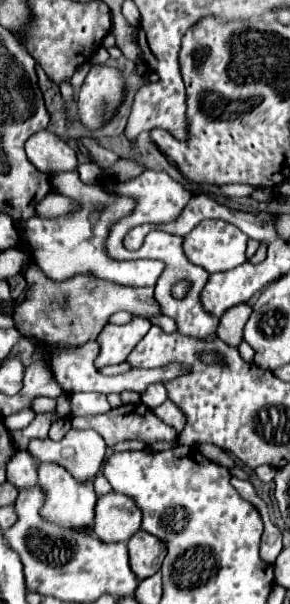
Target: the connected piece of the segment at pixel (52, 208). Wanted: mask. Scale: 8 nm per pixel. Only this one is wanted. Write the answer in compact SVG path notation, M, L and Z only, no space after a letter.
M51 191L51 195L47 195L41 203L37 203L35 213L41 217L59 217L63 213L69 213L75 209L75 203L55 191Z

